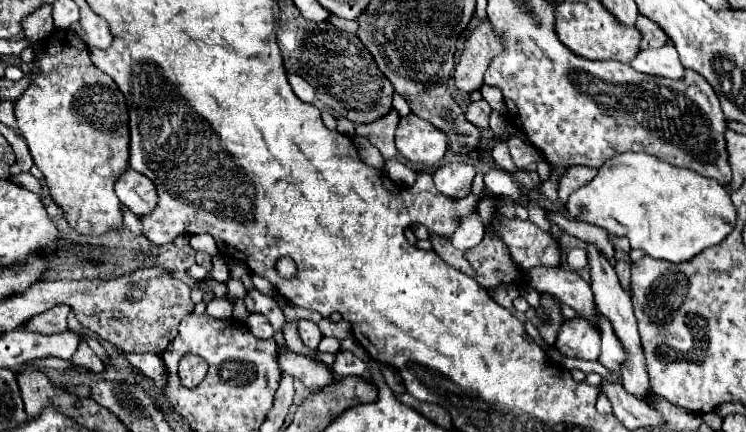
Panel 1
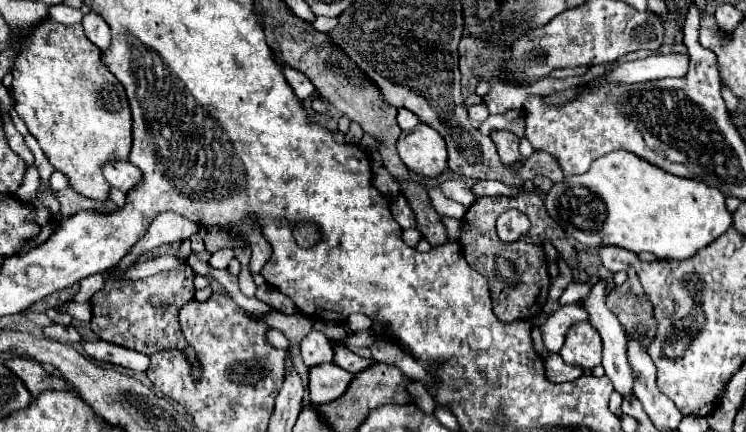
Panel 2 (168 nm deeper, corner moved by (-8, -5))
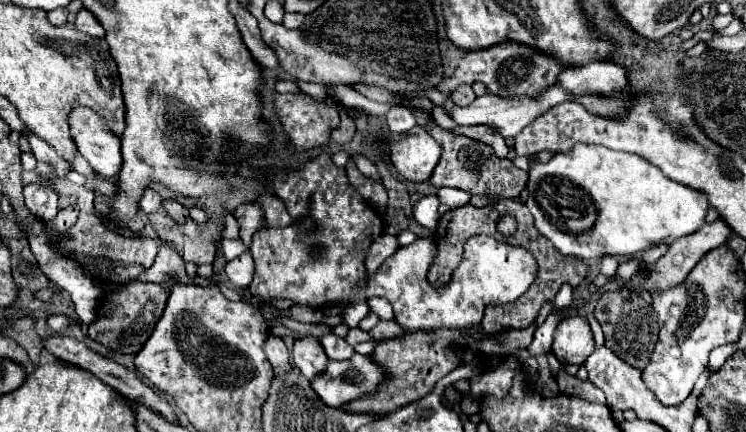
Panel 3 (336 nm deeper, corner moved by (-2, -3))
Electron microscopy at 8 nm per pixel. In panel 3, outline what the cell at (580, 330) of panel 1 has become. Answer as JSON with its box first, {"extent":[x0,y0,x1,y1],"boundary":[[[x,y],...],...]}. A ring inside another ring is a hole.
{"extent":[552,315,594,365],"boundary":[[[570,315],[556,327],[552,353],[562,365],[582,365],[592,351],[594,337],[582,315]]]}

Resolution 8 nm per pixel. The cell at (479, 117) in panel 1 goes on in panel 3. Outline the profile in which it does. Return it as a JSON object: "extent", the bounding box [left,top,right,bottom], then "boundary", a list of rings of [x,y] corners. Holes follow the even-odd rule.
{"extent":[452,85,476,107],"boundary":[[[460,85],[456,87],[456,91],[452,93],[452,101],[458,105],[458,107],[468,107],[472,101],[476,99],[474,91],[470,85]]]}

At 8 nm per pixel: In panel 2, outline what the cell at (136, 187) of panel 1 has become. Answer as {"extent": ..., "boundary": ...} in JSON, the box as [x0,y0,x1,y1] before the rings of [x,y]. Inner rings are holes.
{"extent":[102,159,140,193],"boundary":[[[112,159],[110,163],[104,163],[102,173],[112,187],[118,187],[124,193],[128,193],[128,189],[136,187],[140,181],[140,169],[126,159]]]}

